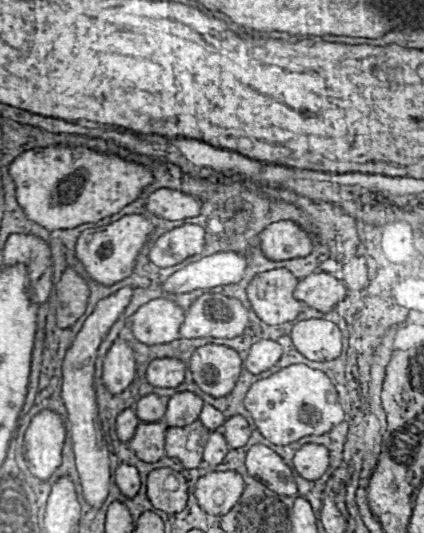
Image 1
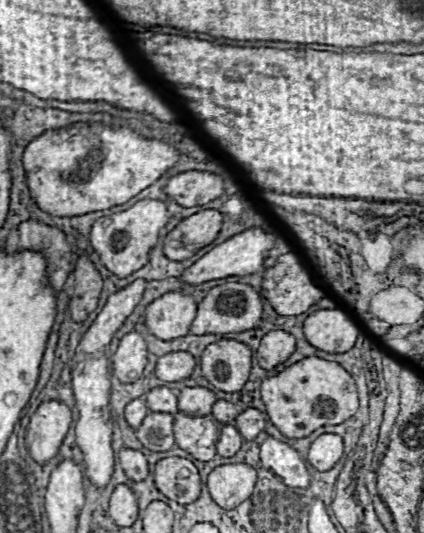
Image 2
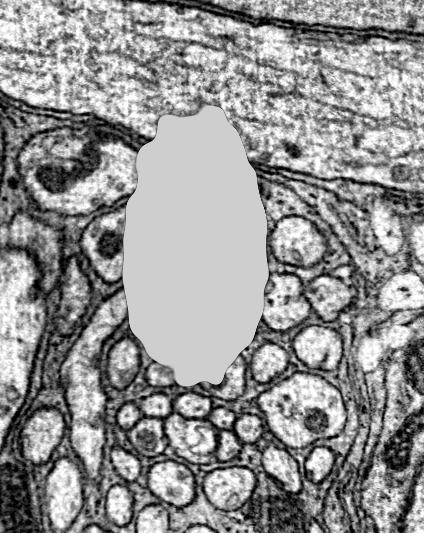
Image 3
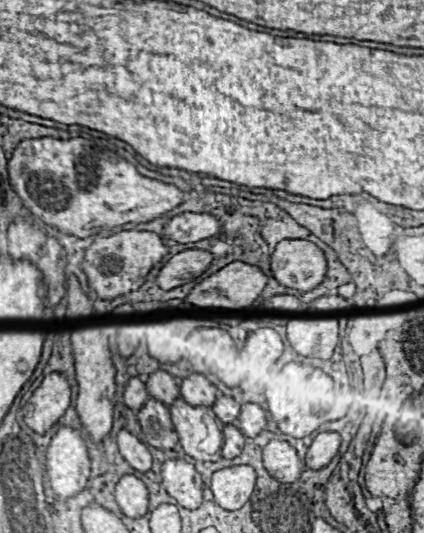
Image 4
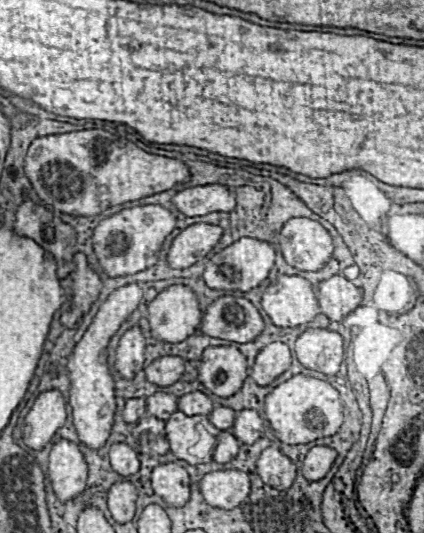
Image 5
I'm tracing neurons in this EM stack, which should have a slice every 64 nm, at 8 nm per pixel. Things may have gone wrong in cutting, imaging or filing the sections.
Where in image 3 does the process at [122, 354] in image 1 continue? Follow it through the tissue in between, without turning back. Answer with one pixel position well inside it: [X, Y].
[124, 362]

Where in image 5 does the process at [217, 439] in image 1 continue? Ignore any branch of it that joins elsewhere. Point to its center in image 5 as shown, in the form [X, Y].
[227, 449]

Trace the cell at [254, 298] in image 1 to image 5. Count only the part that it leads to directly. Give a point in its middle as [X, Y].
[290, 301]

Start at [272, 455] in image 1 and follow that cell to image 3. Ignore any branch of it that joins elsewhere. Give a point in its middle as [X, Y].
[277, 464]

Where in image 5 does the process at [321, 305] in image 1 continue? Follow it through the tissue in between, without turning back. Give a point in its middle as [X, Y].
[338, 298]

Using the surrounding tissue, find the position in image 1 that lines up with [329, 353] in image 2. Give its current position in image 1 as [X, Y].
[316, 364]

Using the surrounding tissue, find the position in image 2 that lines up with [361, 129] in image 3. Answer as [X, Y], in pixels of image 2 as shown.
[348, 145]

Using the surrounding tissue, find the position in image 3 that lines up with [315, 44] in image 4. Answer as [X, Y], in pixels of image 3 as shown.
[315, 33]

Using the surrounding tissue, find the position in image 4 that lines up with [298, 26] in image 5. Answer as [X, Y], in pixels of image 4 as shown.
[288, 32]

